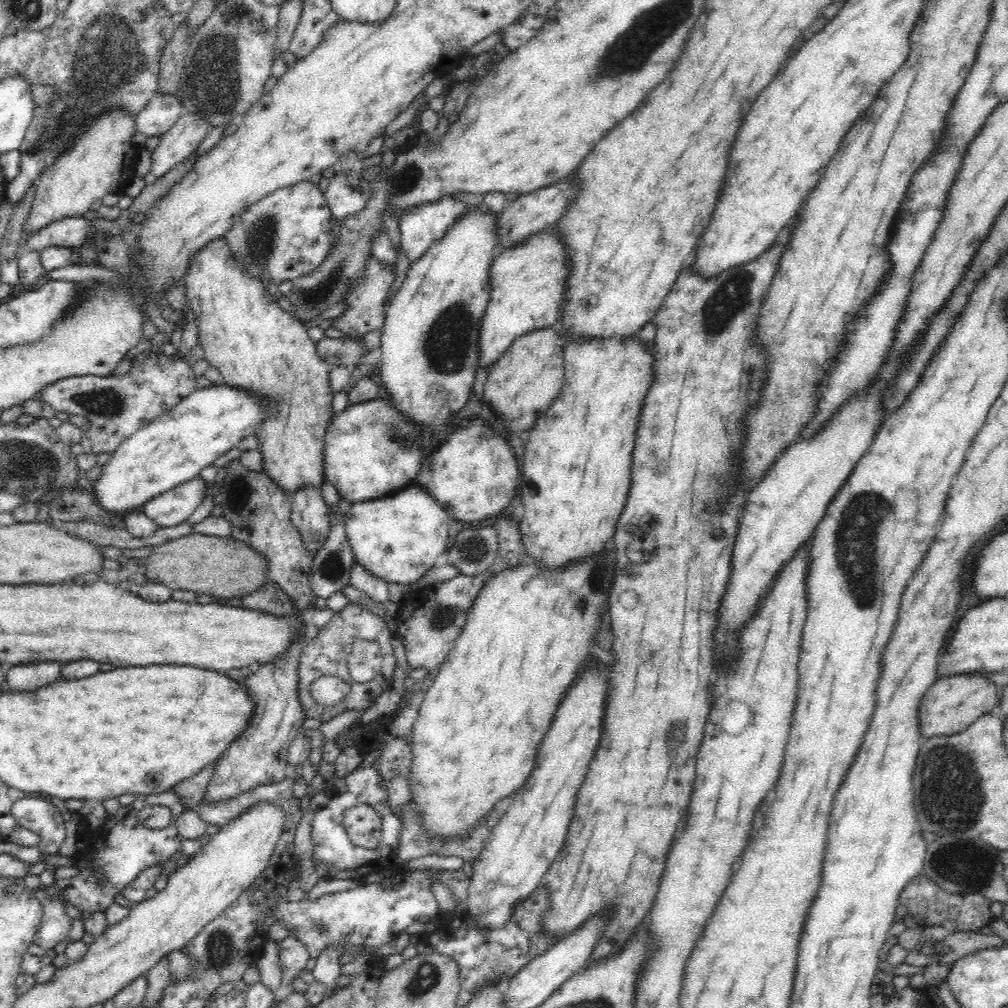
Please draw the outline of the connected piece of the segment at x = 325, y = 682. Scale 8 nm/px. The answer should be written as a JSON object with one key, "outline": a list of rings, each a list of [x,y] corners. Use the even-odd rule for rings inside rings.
{"outline":[[[321,676],[310,684],[308,692],[316,704],[334,708],[348,698],[350,685],[337,676]]]}

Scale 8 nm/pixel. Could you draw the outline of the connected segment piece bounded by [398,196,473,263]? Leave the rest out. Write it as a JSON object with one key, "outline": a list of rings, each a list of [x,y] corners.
{"outline":[[[449,196],[436,199],[429,203],[422,203],[414,205],[398,213],[398,226],[401,236],[401,249],[405,252],[406,257],[413,263],[424,254],[424,251],[432,244],[435,243],[455,223],[461,219],[467,210],[473,206],[468,207],[466,203],[454,201]]]}

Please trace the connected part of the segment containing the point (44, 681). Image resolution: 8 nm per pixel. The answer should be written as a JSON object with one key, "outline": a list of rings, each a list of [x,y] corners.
{"outline":[[[60,661],[44,663],[15,664],[6,669],[5,686],[14,691],[36,690],[58,680],[62,676]]]}

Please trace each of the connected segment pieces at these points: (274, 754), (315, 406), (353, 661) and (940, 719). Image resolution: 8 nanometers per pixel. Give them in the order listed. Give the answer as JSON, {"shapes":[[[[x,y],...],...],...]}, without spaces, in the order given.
{"shapes":[[[[309,638],[294,642],[290,650],[276,662],[252,669],[246,680],[248,698],[254,703],[246,728],[218,758],[214,774],[204,797],[210,801],[239,795],[261,784],[276,784],[284,778],[288,751],[305,720],[298,697],[299,656]]],[[[224,235],[219,236],[217,239],[212,239],[208,241],[200,250],[194,252],[194,254],[189,258],[187,264],[187,271],[183,276],[184,284],[186,287],[187,296],[187,311],[192,313],[193,318],[195,318],[194,324],[196,325],[196,330],[198,331],[199,344],[204,349],[205,359],[209,363],[209,367],[216,368],[221,372],[222,379],[224,379],[225,384],[232,386],[234,388],[242,388],[243,390],[248,390],[261,398],[267,398],[271,400],[272,407],[271,418],[265,421],[257,431],[256,436],[260,441],[260,452],[263,456],[263,464],[265,466],[264,471],[268,473],[268,476],[272,478],[275,484],[278,484],[284,491],[288,492],[289,495],[296,490],[300,490],[302,486],[316,486],[317,488],[322,488],[323,478],[325,476],[323,469],[323,446],[324,446],[324,435],[326,435],[326,430],[328,430],[328,424],[332,420],[334,413],[332,412],[332,401],[333,395],[330,391],[330,385],[328,385],[328,376],[330,376],[331,366],[328,363],[320,360],[320,357],[316,354],[315,343],[308,337],[306,333],[307,329],[302,325],[300,319],[294,318],[292,312],[288,313],[283,310],[278,301],[272,297],[273,295],[267,289],[267,285],[264,281],[258,277],[258,275],[252,275],[248,269],[240,267],[234,258],[232,258],[232,251],[228,247],[228,241]]],[[[356,640],[348,658],[348,670],[353,682],[364,684],[380,674],[383,662],[381,648],[376,642]]],[[[982,673],[953,674],[940,676],[926,691],[919,707],[920,735],[926,738],[936,735],[950,735],[964,732],[982,715],[990,714],[1000,704],[1001,688],[998,683]]]]}

